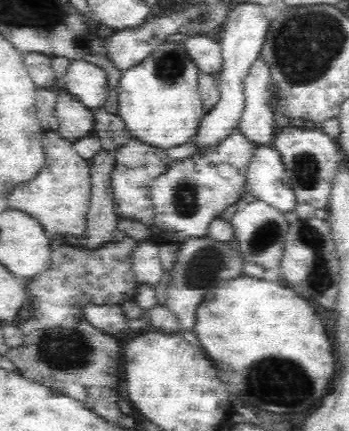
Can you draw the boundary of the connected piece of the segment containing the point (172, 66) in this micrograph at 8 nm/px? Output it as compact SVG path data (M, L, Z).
M169 41L151 57L123 69L114 87L117 96L115 112L121 118L128 138L155 148L155 151L165 152L189 143L206 111L197 85L198 67L185 56L180 43Z

